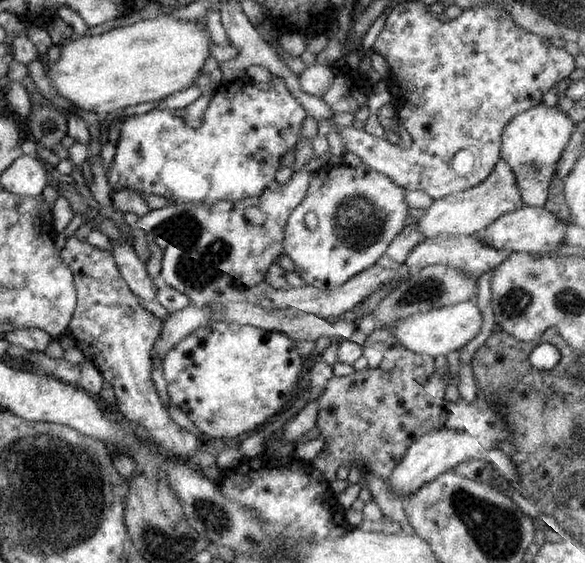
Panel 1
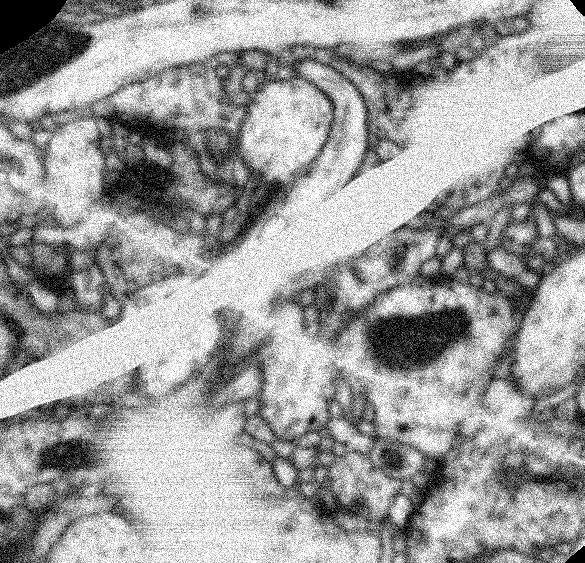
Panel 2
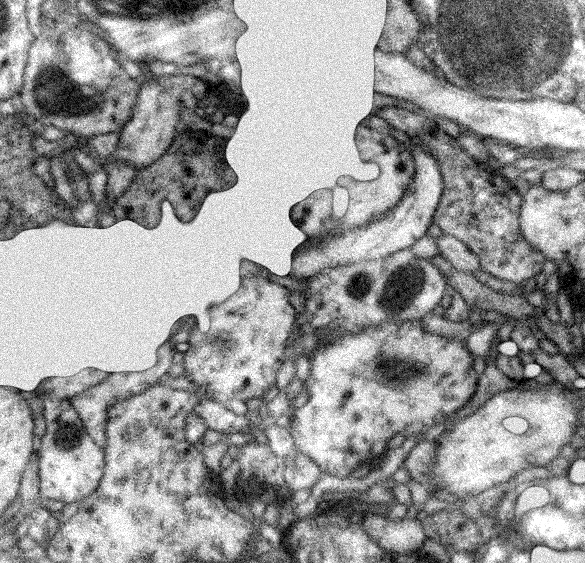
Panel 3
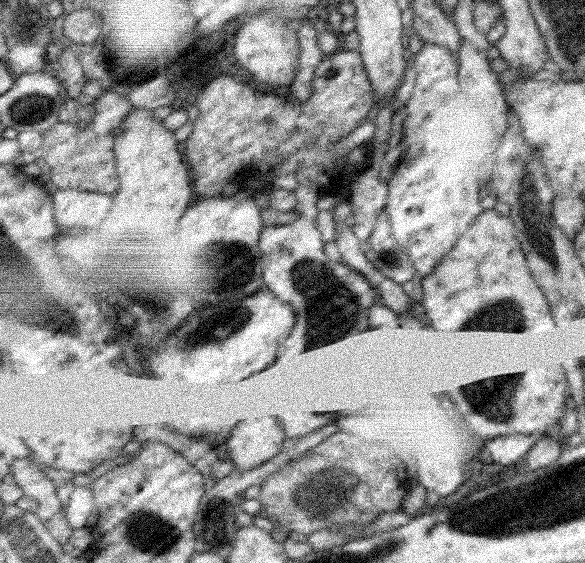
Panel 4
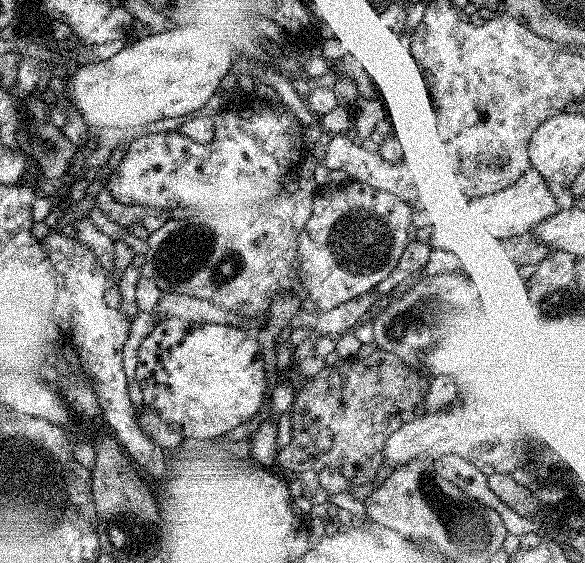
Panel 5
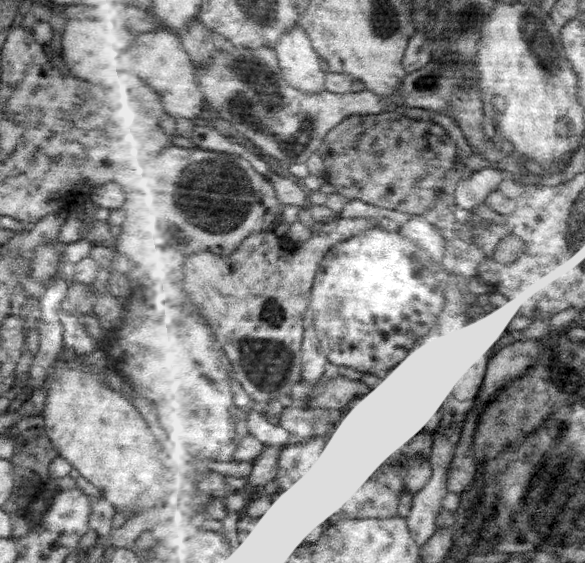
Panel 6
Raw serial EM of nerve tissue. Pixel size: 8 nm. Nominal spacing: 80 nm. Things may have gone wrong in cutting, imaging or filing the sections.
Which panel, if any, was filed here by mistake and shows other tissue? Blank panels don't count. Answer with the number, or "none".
4

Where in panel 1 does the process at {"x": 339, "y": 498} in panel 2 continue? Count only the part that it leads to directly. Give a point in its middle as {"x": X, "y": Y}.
{"x": 351, "y": 90}

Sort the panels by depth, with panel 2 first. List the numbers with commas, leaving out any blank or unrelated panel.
2, 3, 1, 5, 6

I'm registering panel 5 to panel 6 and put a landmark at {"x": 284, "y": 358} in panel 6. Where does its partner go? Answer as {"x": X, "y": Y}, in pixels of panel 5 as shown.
{"x": 183, "y": 272}

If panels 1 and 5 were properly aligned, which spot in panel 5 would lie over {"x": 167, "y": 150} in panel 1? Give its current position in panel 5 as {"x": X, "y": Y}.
{"x": 180, "y": 163}

